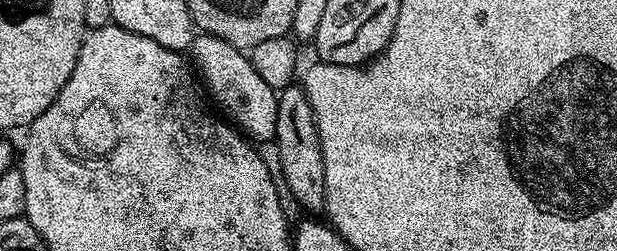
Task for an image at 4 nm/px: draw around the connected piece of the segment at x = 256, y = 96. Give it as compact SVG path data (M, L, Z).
M200 32L193 37L190 58L194 66L196 61L195 69L198 74L200 69L199 77L202 82L204 77L204 82L212 93L211 101L216 101L225 110L223 113L235 129L243 132L256 144L275 139L278 124L277 91L272 90L270 84L266 84L266 80L258 76L258 72L254 72L254 64L245 51L238 49L234 44L226 44L226 40L218 36Z

